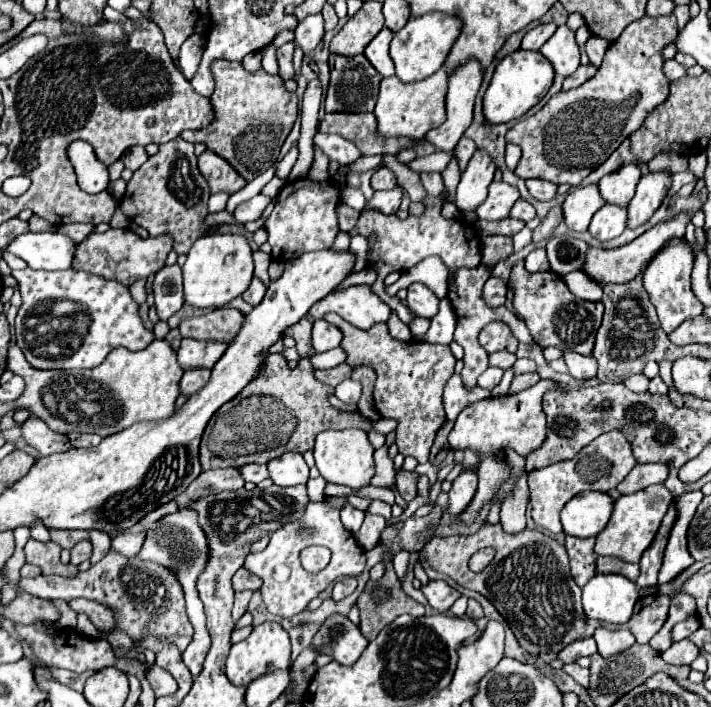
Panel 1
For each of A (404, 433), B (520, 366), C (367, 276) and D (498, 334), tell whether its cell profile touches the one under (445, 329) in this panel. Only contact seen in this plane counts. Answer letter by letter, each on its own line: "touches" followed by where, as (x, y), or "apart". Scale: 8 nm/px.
A: touches (434, 343)
B: apart
C: apart
D: apart

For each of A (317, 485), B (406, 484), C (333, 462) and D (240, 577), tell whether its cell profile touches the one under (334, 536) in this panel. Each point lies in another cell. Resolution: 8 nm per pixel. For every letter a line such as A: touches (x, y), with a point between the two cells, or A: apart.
A: touches (316, 500)
B: apart
C: apart
D: touches (256, 575)

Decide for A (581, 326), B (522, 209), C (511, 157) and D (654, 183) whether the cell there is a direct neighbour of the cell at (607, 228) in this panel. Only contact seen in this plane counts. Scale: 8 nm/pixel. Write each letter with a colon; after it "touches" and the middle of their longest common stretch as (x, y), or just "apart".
A: apart
B: apart
C: apart
D: touches (627, 217)

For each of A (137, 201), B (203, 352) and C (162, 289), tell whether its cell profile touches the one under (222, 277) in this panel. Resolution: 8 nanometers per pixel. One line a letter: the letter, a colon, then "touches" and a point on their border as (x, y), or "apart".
A: touches (194, 242)
B: apart
C: touches (183, 285)

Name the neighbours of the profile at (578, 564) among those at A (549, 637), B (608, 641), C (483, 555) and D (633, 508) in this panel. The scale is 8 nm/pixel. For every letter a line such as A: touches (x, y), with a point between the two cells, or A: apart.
A: touches (569, 568)
B: apart
C: apart
D: touches (594, 546)

